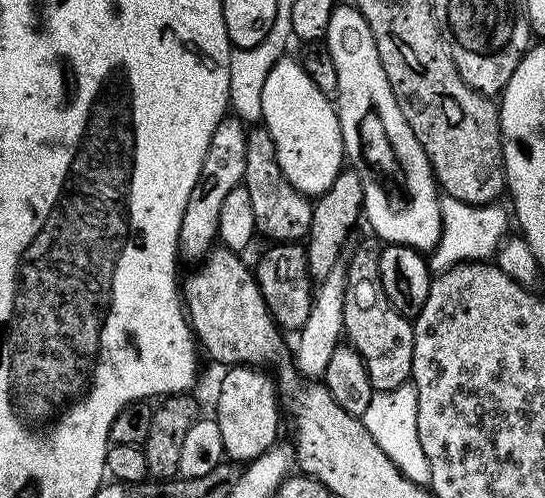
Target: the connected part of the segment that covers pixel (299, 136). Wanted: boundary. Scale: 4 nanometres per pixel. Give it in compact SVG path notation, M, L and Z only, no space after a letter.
M290 56L279 59L268 73L262 96L261 121L276 144L276 156L284 176L307 196L317 196L332 188L332 180L344 169L342 133L335 103L312 84L312 76L304 72L301 61L293 62Z

